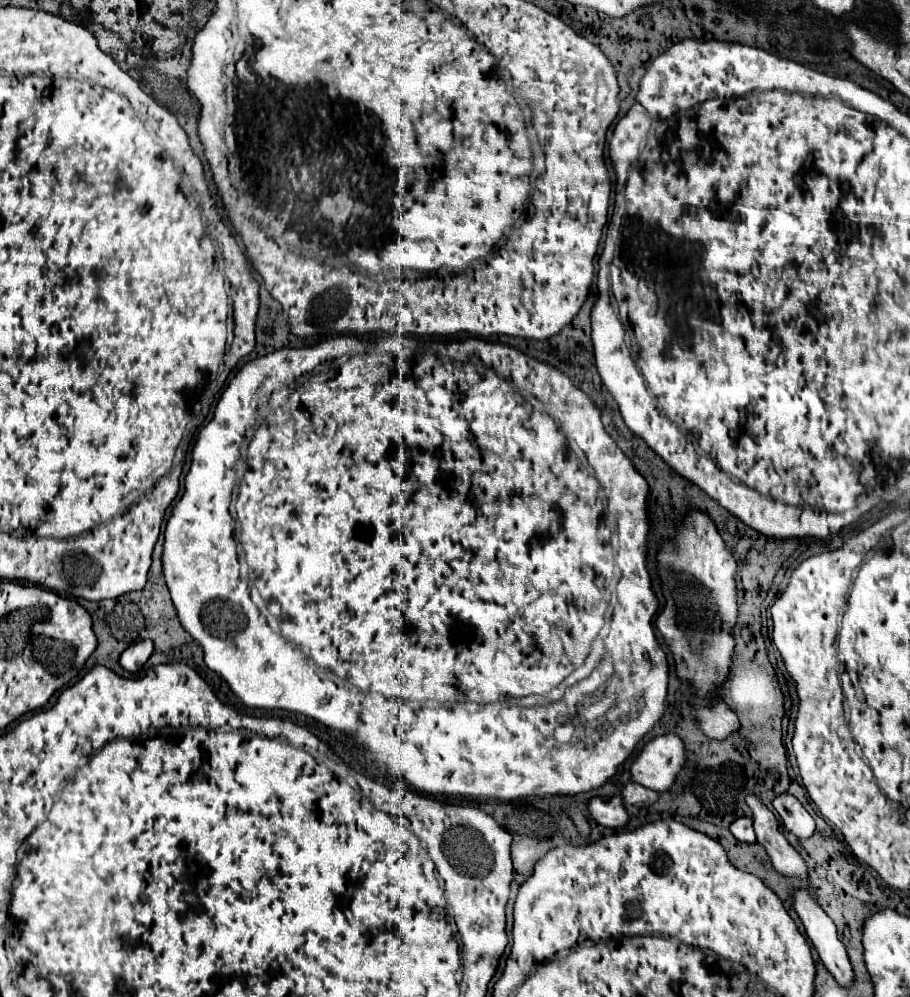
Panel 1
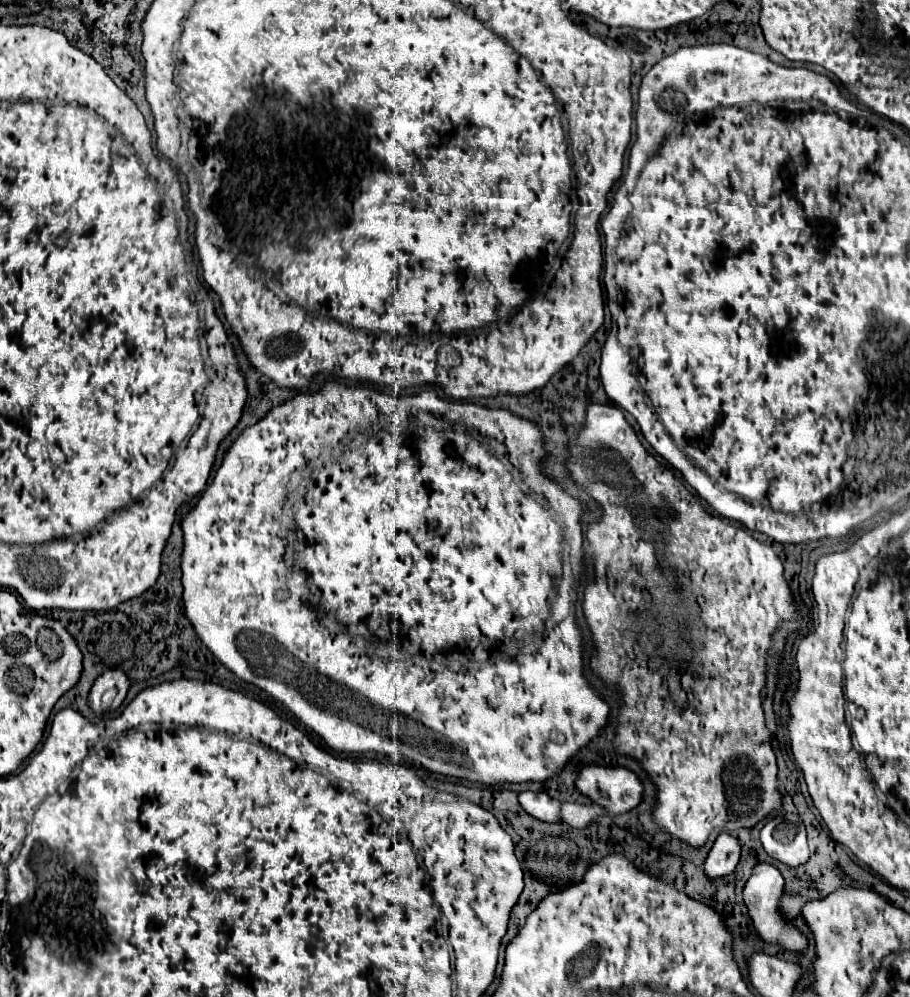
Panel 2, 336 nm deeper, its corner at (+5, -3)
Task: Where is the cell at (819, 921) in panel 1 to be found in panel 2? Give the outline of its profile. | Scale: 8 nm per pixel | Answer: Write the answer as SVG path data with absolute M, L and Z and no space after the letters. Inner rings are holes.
M756 864L754 870L752 870L750 880L744 886L744 902L748 906L750 918L754 920L754 926L766 942L780 944L790 952L800 952L808 946L808 940L800 934L800 930L796 926L792 926L788 920L782 918L780 908L778 908L782 894L784 894L784 878L782 878L780 870L774 868L772 864Z

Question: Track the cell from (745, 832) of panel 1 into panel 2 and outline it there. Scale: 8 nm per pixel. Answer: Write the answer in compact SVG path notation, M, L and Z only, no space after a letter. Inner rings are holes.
M722 832L716 838L716 842L714 842L714 846L712 846L712 850L710 850L708 858L706 858L704 874L708 878L712 878L712 880L730 876L730 874L734 874L734 868L736 868L738 860L740 860L738 840L734 836L730 836L730 834Z

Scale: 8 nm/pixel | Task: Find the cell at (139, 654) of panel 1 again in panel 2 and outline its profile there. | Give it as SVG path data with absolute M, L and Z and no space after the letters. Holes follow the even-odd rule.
M106 670L102 676L96 678L88 694L88 704L98 716L116 712L122 706L128 688L130 682L122 670Z

